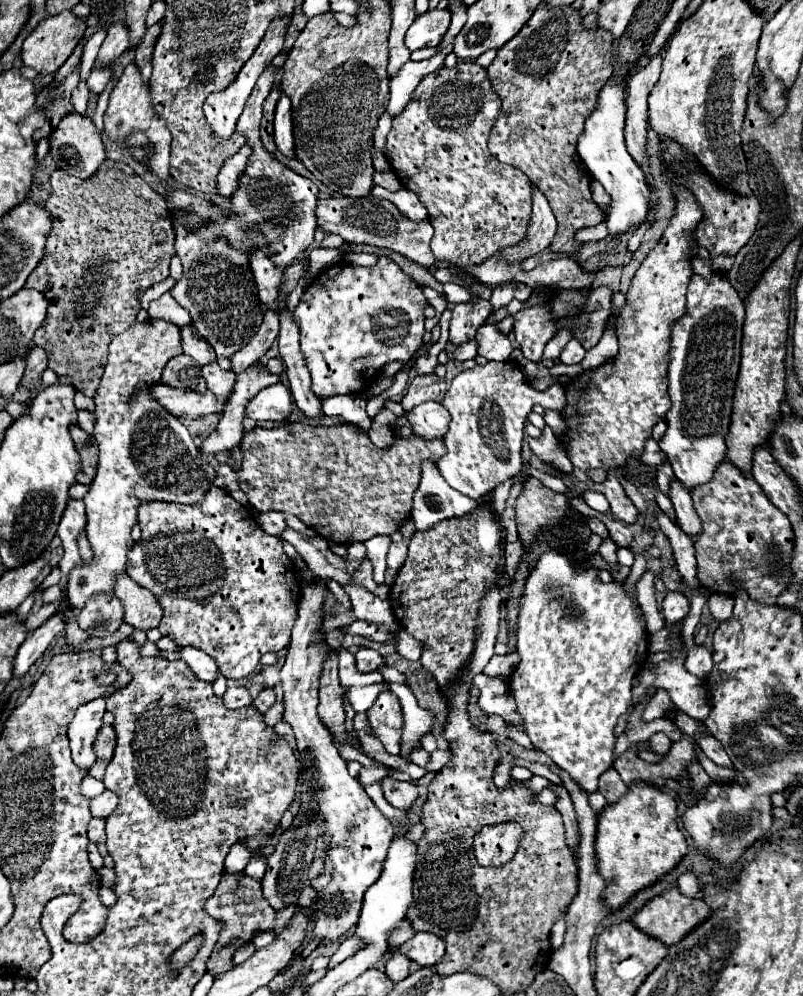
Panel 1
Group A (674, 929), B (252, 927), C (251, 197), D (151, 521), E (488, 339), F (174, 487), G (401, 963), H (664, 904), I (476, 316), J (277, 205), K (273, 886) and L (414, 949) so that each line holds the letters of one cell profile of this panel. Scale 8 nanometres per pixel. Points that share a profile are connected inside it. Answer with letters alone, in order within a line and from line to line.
A H
B
C J
D
E
F
G
I
K
L

